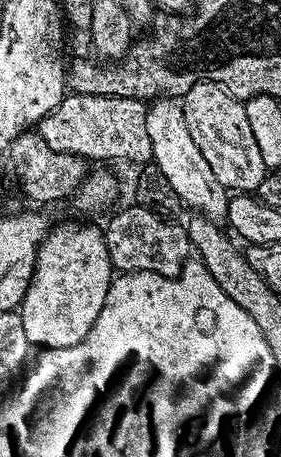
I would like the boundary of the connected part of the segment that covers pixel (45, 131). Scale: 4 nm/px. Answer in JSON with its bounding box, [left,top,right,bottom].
[37,92,152,163]

